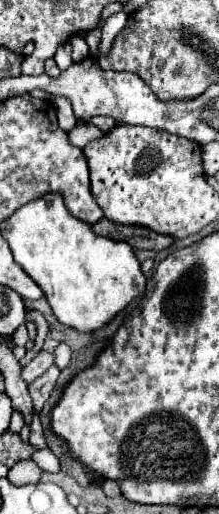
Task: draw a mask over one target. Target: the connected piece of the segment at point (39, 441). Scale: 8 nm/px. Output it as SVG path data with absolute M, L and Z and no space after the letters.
M35 413L35 417L33 417L29 443L31 443L33 447L37 447L37 449L47 449L47 443L45 443L45 437L43 437L43 429L41 429L41 423L39 423L39 413Z

